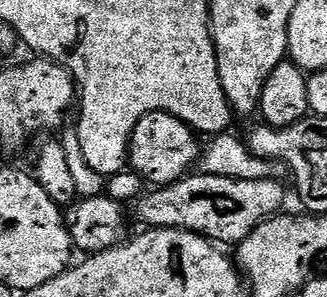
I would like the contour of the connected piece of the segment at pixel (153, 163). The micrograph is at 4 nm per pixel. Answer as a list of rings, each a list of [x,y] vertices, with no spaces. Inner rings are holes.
[[[151,112],[137,122],[128,142],[128,164],[131,171],[152,186],[172,184],[193,171],[202,155],[202,140],[186,122],[165,112]]]

